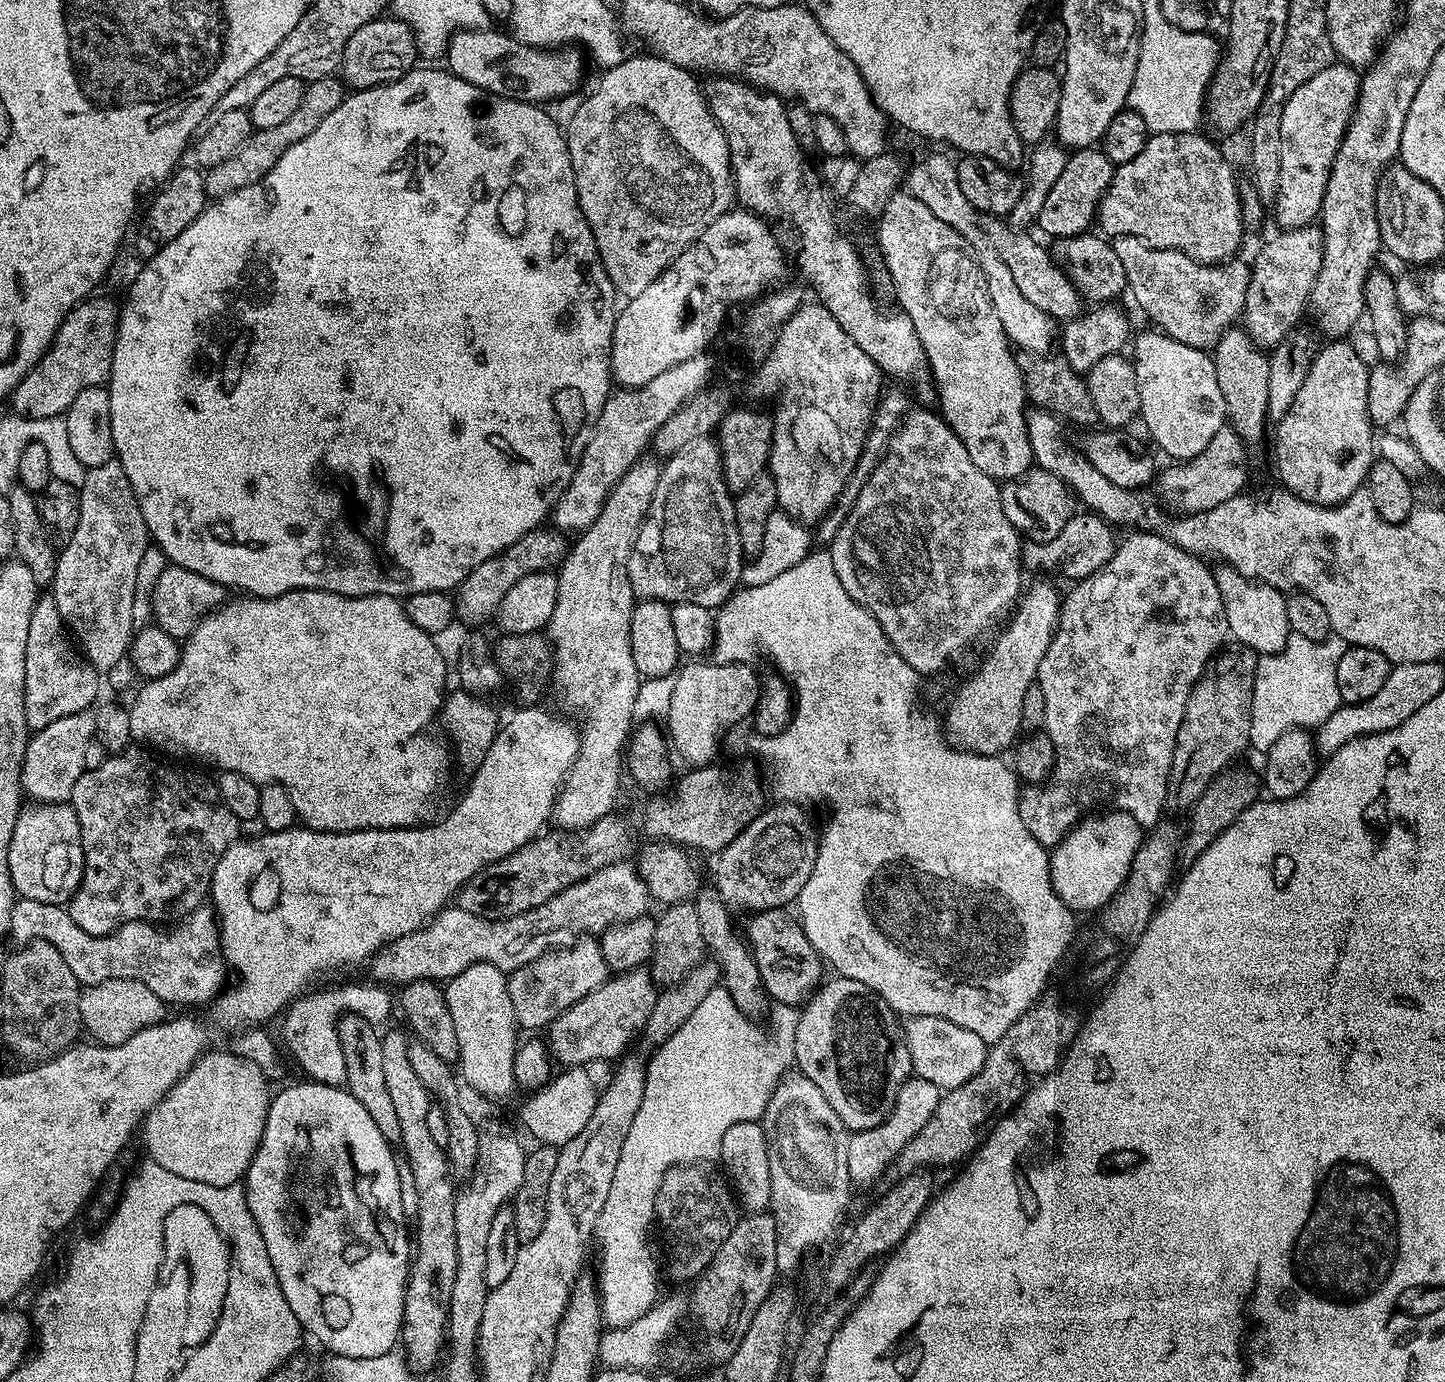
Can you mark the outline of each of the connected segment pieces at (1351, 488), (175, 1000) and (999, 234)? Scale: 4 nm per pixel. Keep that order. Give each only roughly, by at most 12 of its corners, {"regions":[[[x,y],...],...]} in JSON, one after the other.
{"regions":[[[1340,338],[1275,425],[1276,472],[1335,506],[1374,463],[1370,367]],[[20,898],[10,936],[50,942],[81,985],[137,980],[168,1006],[226,984],[208,906],[108,936]],[[992,218],[992,249],[1022,298],[1054,321],[1077,319],[1082,297],[1032,234]]]}

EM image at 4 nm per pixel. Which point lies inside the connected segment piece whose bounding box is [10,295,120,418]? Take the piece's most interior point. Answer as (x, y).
(80, 357)

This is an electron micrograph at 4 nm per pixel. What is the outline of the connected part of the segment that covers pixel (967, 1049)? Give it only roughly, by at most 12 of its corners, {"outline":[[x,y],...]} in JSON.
{"outline":[[941,1016],[903,1025],[915,1075],[941,1090],[982,1070],[984,1040]]}

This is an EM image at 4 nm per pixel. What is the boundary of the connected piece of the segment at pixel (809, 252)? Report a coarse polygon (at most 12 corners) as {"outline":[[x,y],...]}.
{"outline":[[716,74],[734,196],[800,243],[834,322],[921,405],[937,399],[899,306],[872,297],[785,101]]}

